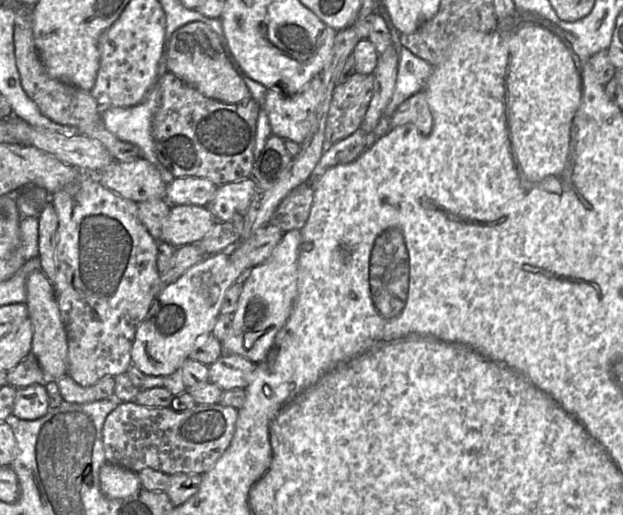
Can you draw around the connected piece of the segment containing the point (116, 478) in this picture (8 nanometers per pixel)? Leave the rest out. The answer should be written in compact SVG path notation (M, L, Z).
M106 462L99 471L100 490L109 499L125 499L141 489L136 472Z

